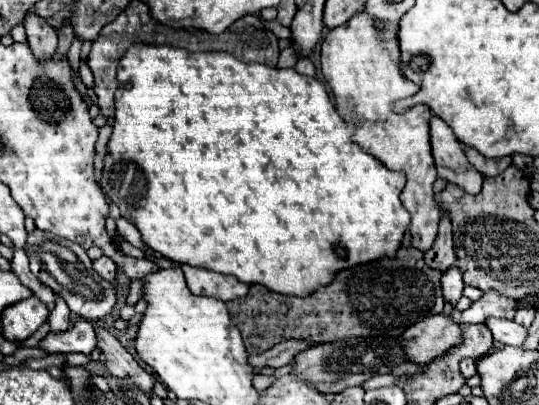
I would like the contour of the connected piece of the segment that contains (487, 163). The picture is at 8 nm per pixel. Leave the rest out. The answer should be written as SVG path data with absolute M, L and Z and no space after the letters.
M466 146L464 152L466 152L468 162L470 162L476 170L480 170L480 174L484 174L484 176L498 176L498 174L502 174L502 172L510 166L510 162L512 162L510 156L504 156L504 158L486 158L486 156L478 154L478 150L474 150L474 148L470 148L470 146Z

